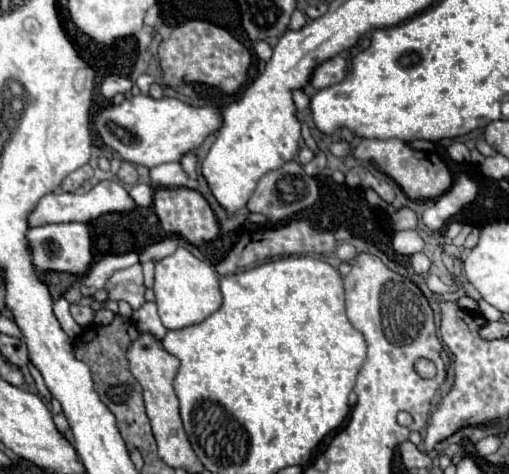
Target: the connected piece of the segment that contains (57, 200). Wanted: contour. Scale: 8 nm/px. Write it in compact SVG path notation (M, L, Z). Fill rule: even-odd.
M102 180L86 194L48 194L40 200L38 208L30 216L30 226L44 226L44 224L58 224L58 222L88 222L106 212L132 212L136 202L124 190L124 186L116 180Z

